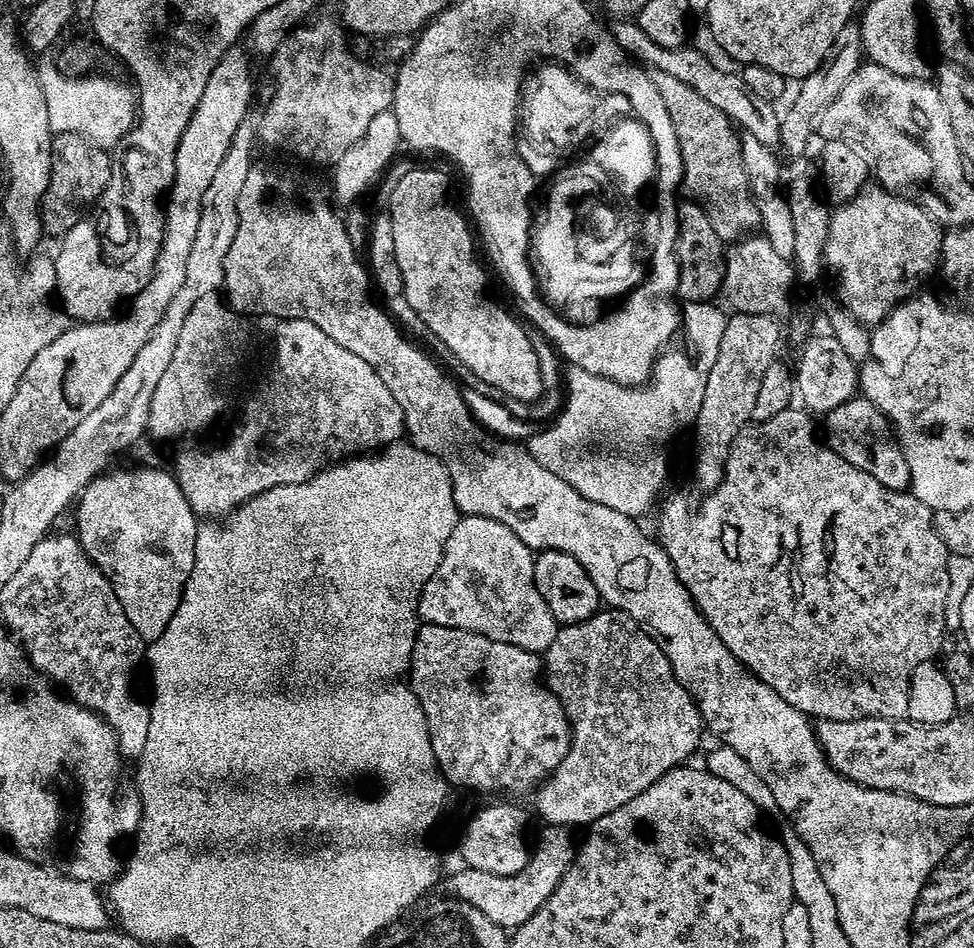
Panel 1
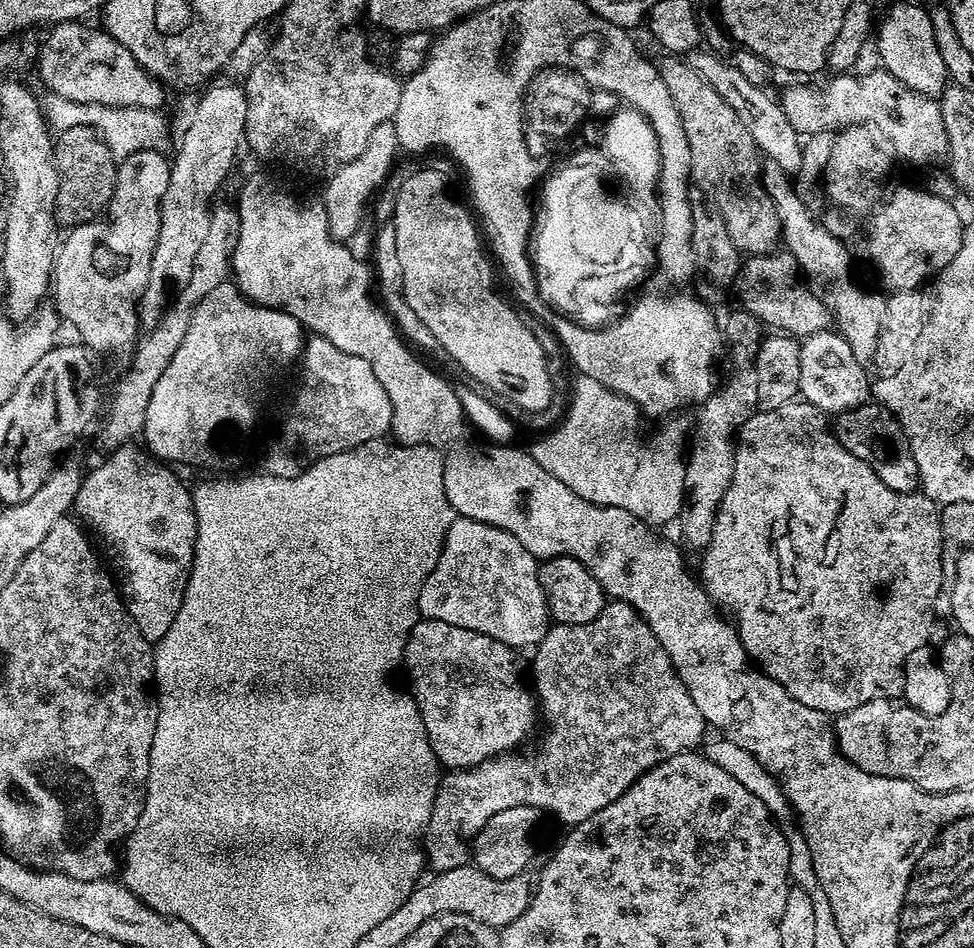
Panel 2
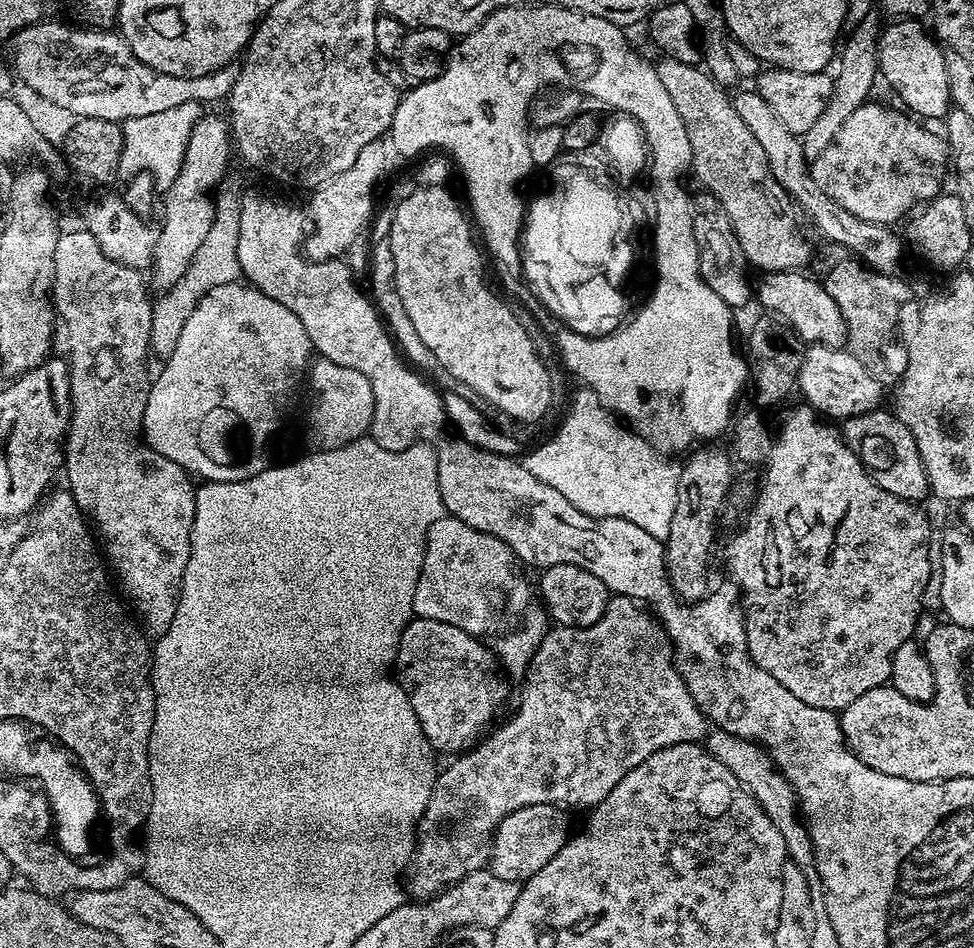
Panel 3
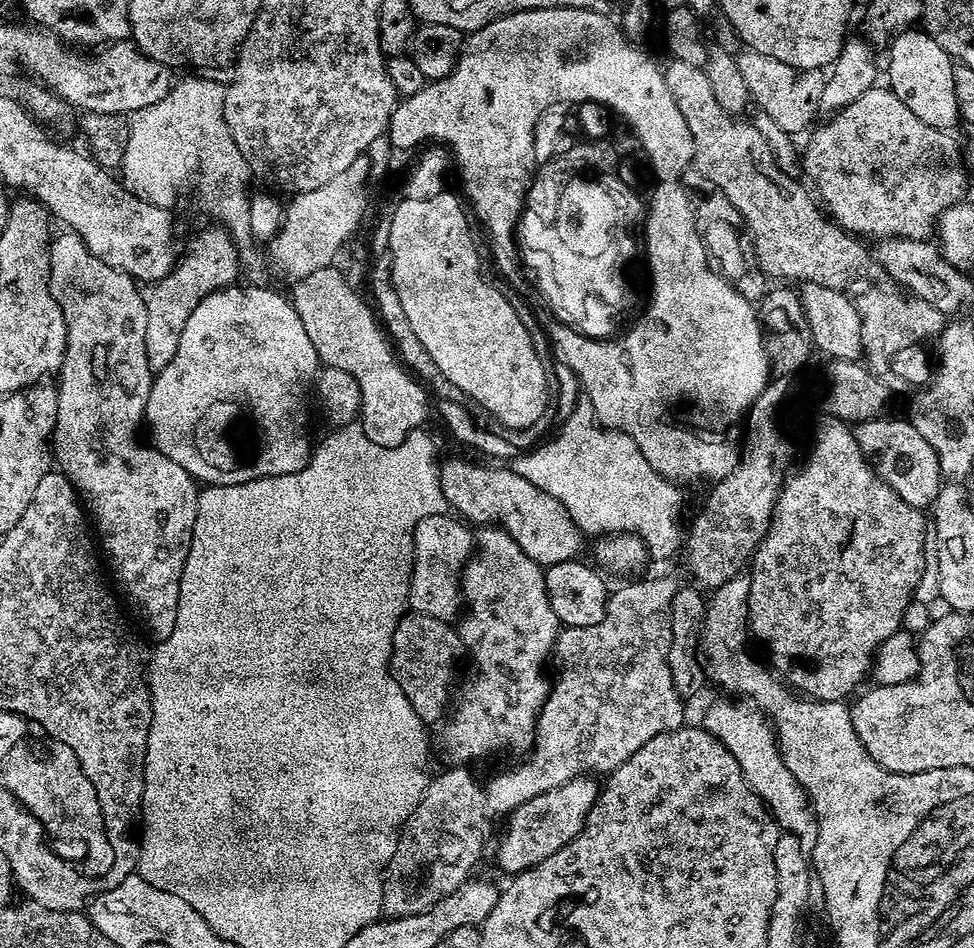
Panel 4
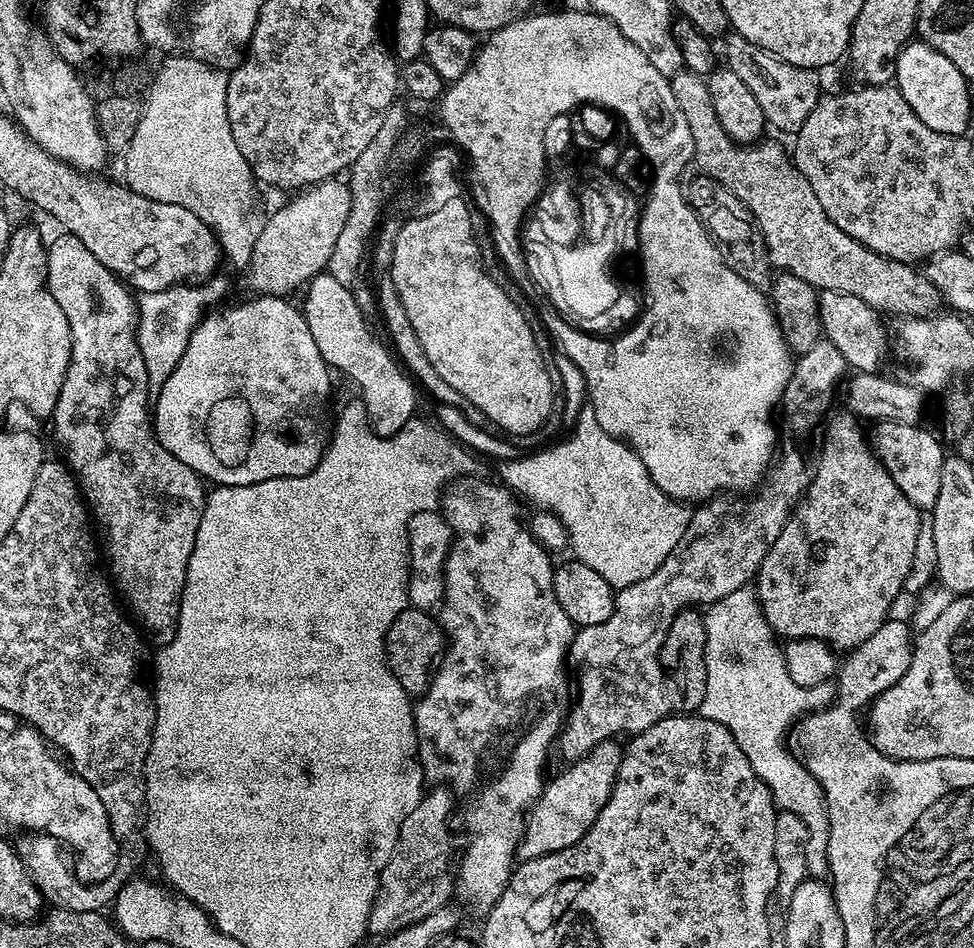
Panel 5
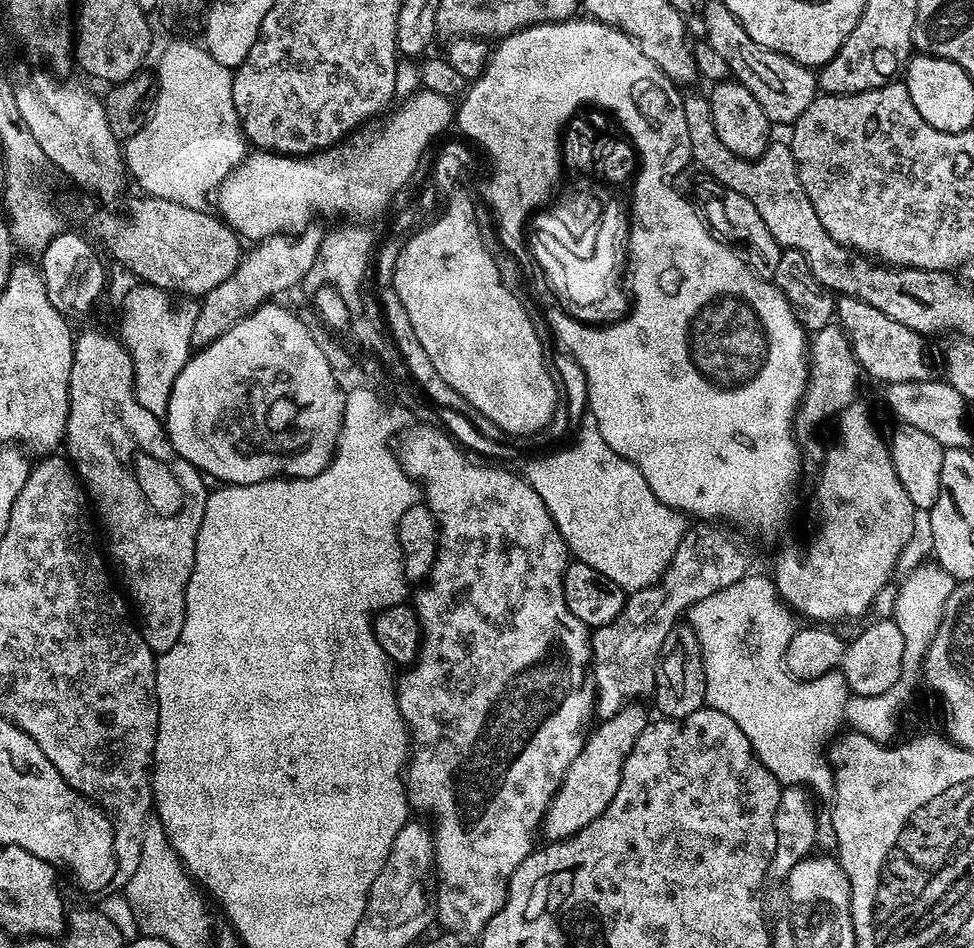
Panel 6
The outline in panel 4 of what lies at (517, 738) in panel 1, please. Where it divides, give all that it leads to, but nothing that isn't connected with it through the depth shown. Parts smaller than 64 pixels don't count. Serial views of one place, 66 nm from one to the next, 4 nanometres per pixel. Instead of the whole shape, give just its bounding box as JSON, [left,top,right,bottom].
[388,610,465,722]

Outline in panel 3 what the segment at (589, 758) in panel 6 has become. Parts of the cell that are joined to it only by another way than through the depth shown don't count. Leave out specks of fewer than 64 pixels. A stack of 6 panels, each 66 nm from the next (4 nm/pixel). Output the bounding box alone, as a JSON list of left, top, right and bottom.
[490,804,570,882]

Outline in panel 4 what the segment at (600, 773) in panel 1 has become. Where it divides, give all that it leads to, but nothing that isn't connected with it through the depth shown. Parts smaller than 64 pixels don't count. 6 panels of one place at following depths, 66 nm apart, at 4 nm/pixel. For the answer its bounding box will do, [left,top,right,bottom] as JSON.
[384,576,685,917]

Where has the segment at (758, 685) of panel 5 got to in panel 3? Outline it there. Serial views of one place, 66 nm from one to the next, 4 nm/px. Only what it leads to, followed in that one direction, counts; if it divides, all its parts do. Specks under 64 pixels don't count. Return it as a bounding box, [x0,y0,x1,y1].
[708,732,815,870]

